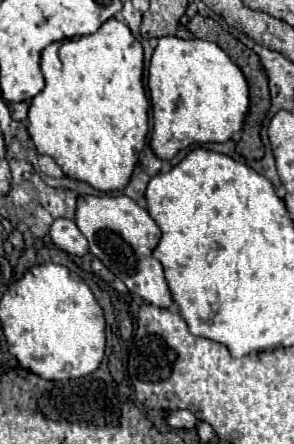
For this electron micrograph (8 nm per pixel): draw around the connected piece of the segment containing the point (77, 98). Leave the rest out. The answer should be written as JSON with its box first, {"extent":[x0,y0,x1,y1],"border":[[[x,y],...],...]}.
{"extent":[27,18,149,192],"border":[[[111,18],[95,34],[73,38],[73,40],[63,40],[61,46],[59,46],[59,42],[49,44],[43,50],[43,54],[41,54],[41,72],[45,76],[45,88],[33,98],[33,102],[29,106],[29,126],[27,126],[29,134],[31,134],[31,140],[35,142],[37,152],[51,156],[61,166],[61,170],[65,172],[65,176],[69,176],[73,180],[87,182],[95,190],[101,190],[101,192],[123,190],[129,184],[129,180],[131,180],[131,174],[133,174],[133,170],[137,166],[137,156],[145,148],[145,140],[147,140],[147,132],[149,132],[149,114],[147,114],[149,102],[147,102],[145,88],[143,88],[143,48],[139,44],[139,40],[135,40],[135,36],[131,34],[131,30],[127,28],[125,22],[119,22],[117,18]]]}

